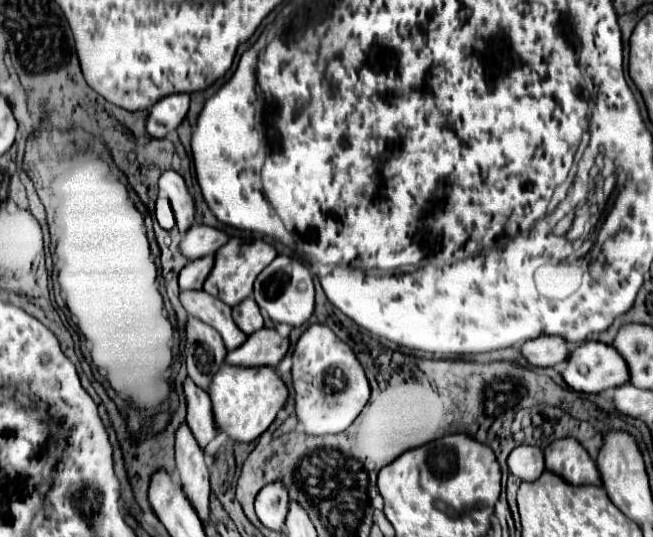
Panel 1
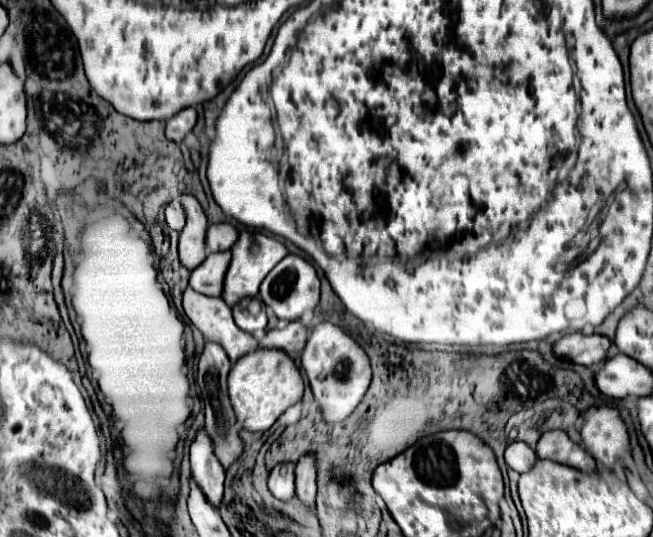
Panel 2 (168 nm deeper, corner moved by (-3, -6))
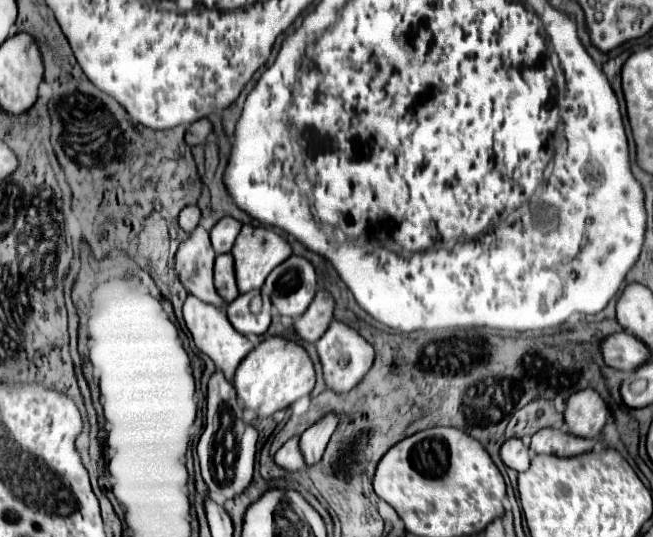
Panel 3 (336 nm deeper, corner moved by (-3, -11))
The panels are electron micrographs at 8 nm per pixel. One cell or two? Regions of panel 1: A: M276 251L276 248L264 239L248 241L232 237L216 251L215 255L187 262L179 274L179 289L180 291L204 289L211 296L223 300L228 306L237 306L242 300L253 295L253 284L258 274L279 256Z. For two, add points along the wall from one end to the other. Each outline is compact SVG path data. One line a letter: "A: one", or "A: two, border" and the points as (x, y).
A: two, border (215, 255), (213, 265), (203, 282), (203, 288)

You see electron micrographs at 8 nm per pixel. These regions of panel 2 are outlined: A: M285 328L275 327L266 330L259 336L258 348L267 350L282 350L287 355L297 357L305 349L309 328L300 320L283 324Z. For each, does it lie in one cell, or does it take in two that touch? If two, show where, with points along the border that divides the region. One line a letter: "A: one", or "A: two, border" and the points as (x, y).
A: one

